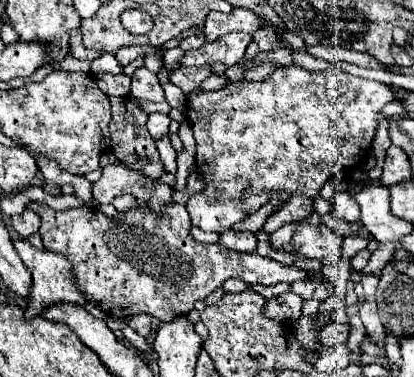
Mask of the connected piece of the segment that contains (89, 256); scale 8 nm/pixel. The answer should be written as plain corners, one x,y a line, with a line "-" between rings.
30,202
28,208
42,218
38,234
42,236
44,248
62,254
72,264
78,290
114,318
130,318
146,312
166,322
184,316
198,300
210,296
228,278
240,278
250,286
296,282
306,276
322,278
322,272
314,274
258,254
242,254
226,250
220,244
194,240
190,236
192,222
182,204
166,206
162,216
152,214
148,208
134,208
114,220
86,206
56,212
46,204

